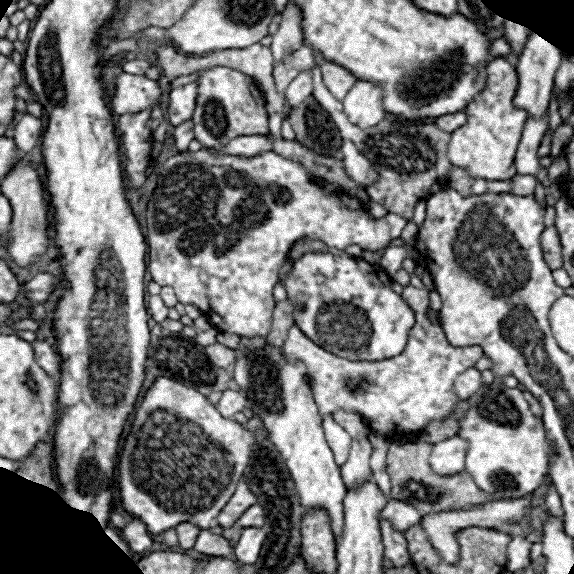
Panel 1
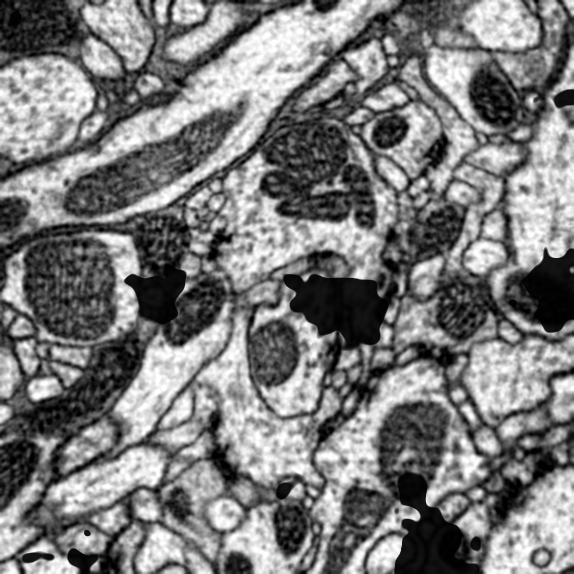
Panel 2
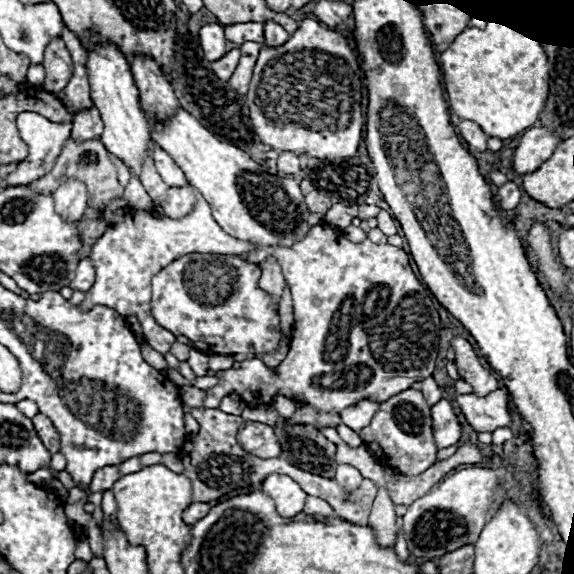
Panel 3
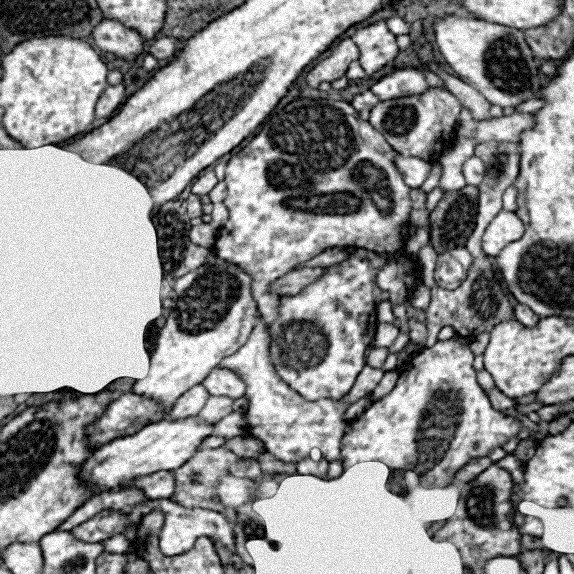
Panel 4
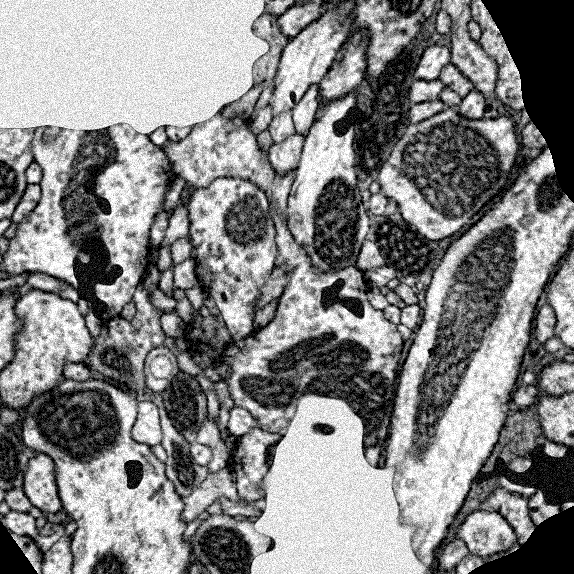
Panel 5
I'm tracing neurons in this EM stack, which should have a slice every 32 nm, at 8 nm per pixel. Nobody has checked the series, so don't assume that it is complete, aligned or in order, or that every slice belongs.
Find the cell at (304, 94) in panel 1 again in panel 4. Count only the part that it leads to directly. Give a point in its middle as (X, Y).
(474, 170)

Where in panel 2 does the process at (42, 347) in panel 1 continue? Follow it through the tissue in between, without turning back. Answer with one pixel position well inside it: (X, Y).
(91, 128)

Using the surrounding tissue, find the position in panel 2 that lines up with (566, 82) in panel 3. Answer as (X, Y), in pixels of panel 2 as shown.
(36, 37)

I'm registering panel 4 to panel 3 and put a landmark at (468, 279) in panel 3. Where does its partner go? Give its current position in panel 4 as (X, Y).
(249, 78)

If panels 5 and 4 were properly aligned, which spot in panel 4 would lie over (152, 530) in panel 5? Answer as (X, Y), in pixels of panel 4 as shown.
(562, 134)

